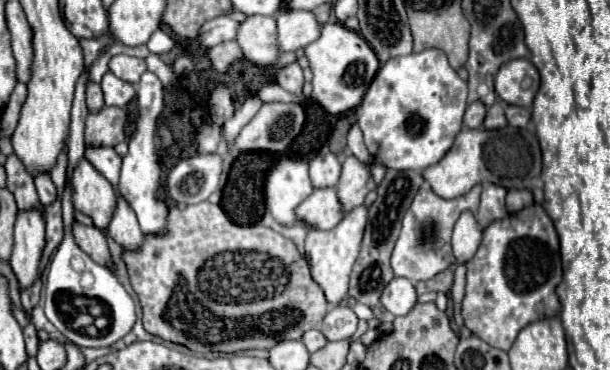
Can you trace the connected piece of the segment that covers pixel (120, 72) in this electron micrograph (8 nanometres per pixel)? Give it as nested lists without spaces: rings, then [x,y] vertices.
[[[119,54],[113,56],[109,60],[109,70],[119,76],[121,80],[127,80],[131,84],[137,84],[141,74],[147,70],[147,64],[143,58],[135,58],[135,56],[127,56],[127,54]]]

